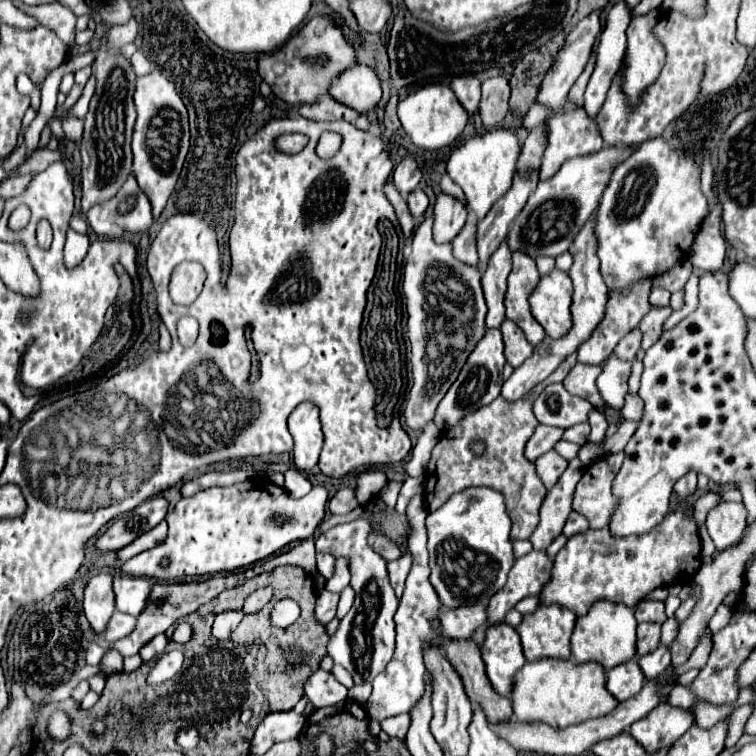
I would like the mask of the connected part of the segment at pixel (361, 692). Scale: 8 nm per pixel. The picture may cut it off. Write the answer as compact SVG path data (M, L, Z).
M370 682L364 684L357 684L353 687L353 690L348 691L348 699L357 700L360 704L365 704L367 698L370 697L372 692L372 685Z

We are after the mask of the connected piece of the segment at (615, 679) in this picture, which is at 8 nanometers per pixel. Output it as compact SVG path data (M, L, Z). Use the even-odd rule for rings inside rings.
M629 660L607 672L605 686L619 702L623 702L623 700L629 700L631 696L635 696L643 684L645 684L645 676L643 676L637 660Z

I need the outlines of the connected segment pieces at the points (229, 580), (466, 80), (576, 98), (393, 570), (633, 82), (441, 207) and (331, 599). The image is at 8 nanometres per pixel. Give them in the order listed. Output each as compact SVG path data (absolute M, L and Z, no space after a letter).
M229 574L229 576L213 576L213 578L203 580L203 582L153 584L153 586L151 586L151 594L149 594L149 598L147 598L147 606L145 606L145 610L137 616L137 626L135 626L135 630L133 630L129 636L113 642L113 644L109 646L109 650L117 650L121 656L137 654L143 644L147 644L153 636L163 634L175 620L179 620L179 618L195 612L201 604L217 598L223 590L227 590L227 588L231 588L231 586L235 586L235 574Z
M457 76L451 80L451 90L457 100L467 108L467 112L475 112L481 98L481 80L475 76Z
M593 51L583 72L576 80L575 84L572 86L568 94L569 100L572 101L577 107L582 108L584 105L584 91L586 89L590 76L594 70L595 60L596 60L596 54L595 51Z
M405 552L403 558L395 560L395 562L389 562L389 580L391 580L391 586L397 594L397 598L401 598L403 594L403 586L405 586L405 578L409 574L409 568L411 568L411 554Z
M651 10L645 16L631 18L627 28L627 98L631 104L637 104L643 90L657 80L665 62L665 50L651 34L657 18L659 10Z
M437 194L435 200L435 208L433 208L433 236L437 242L451 242L459 230L463 228L465 220L467 220L467 206L449 194Z
M319 592L319 596L317 596L317 608L315 608L317 622L327 626L327 622L335 616L337 602L339 602L339 594L335 594L335 592Z

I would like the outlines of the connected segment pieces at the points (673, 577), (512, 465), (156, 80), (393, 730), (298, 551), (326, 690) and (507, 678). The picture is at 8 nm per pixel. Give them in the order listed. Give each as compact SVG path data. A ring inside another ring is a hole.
M677 502L675 510L645 534L621 538L613 536L609 528L589 528L571 536L557 552L551 582L547 582L541 590L541 604L561 604L577 616L587 614L591 604L599 598L635 606L643 594L655 588L689 584L697 572L697 566L701 566L699 554L701 540L697 524L691 516L691 506L687 502Z
M571 354L569 358L565 358L565 362L561 362L561 366L551 376L547 376L543 382L539 382L525 398L507 402L503 396L499 396L491 404L467 414L457 426L451 426L449 430L445 430L441 434L437 446L433 448L433 454L427 464L427 472L425 472L425 502L427 502L429 512L435 512L453 494L457 494L469 486L491 486L505 496L507 514L511 516L513 524L517 528L523 528L521 540L525 540L533 534L533 530L539 524L539 508L543 504L547 488L543 486L541 478L537 476L535 464L527 462L523 456L525 442L533 434L535 426L539 424L537 418L533 416L531 406L533 406L535 398L541 394L541 390L549 382L555 382L555 380L561 382L571 372L575 362L577 362L575 354ZM473 442L485 444L485 452L481 456L477 456L471 450Z
M157 70L147 76L139 76L135 86L133 101L137 108L137 122L133 128L133 175L151 200L153 214L157 218L175 188L189 150L187 108L183 106L173 82Z
M399 714L399 716L393 716L393 718L385 718L385 722L381 722L381 728L389 736L399 738L399 740L405 740L407 730L409 730L409 724L411 724L411 716L409 714Z
M307 538L305 542L299 542L299 546L293 546L289 552L283 552L279 556L273 556L267 560L267 568L263 564L263 572L273 570L277 566L285 566L285 564L297 564L301 566L305 572L313 572L315 570L315 540Z
M319 670L305 682L305 696L315 708L325 708L347 700L347 688L337 682L331 672Z
M505 622L489 626L485 640L481 642L481 656L493 690L501 696L509 696L513 684L511 678L525 664L519 634L515 628Z

